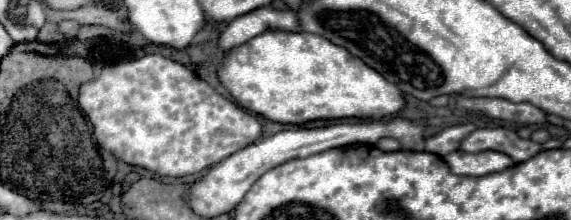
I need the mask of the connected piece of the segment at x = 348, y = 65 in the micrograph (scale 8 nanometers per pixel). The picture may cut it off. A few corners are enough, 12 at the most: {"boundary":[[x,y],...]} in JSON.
{"boundary":[[264,32],[218,70],[280,124],[392,118],[404,94],[342,46]]}

